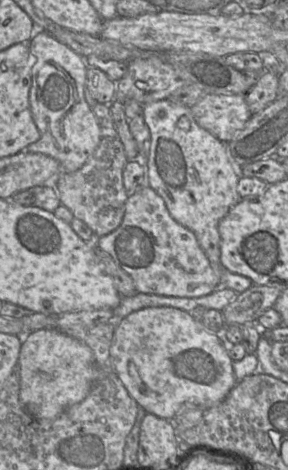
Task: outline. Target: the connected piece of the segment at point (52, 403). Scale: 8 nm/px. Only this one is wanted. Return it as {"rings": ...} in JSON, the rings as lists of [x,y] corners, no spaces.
{"rings":[[[56,328],[41,329],[24,335],[18,372],[20,402],[36,419],[55,419],[66,409],[84,400],[97,381],[97,365],[92,350]]]}

